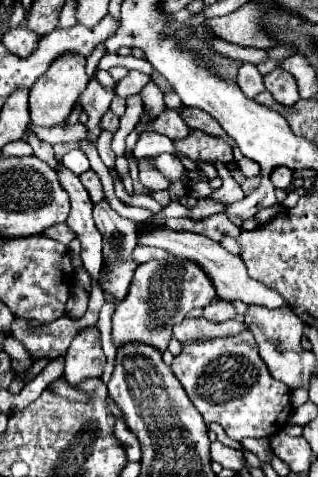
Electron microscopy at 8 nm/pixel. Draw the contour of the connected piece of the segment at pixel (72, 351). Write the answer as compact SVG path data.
M87 326L73 338L65 356L67 382L81 382L83 378L99 378L105 368L105 354L99 342L99 328Z

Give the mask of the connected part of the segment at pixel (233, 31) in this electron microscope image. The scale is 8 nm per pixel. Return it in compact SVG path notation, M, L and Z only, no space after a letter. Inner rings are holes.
M245 4L241 6L239 10L227 14L227 16L221 16L221 18L211 18L207 20L205 24L221 38L221 40L227 40L227 42L233 42L233 44L239 44L239 46L253 46L253 48L265 48L269 50L273 44L265 38L265 34L261 32L259 24L261 24L261 16L263 12L255 6L255 4Z

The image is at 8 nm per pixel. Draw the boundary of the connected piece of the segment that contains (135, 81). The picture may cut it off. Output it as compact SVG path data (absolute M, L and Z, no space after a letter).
M129 70L129 74L117 82L117 94L121 98L127 98L131 94L139 94L141 88L151 80L151 76L143 74L143 72L137 72L137 70Z

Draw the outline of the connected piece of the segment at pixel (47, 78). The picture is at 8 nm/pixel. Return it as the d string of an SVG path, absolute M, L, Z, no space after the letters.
M61 56L51 64L51 68L33 84L29 92L29 112L31 112L31 122L35 126L57 126L67 120L71 114L77 98L85 90L89 78L85 74L85 58L83 56Z

